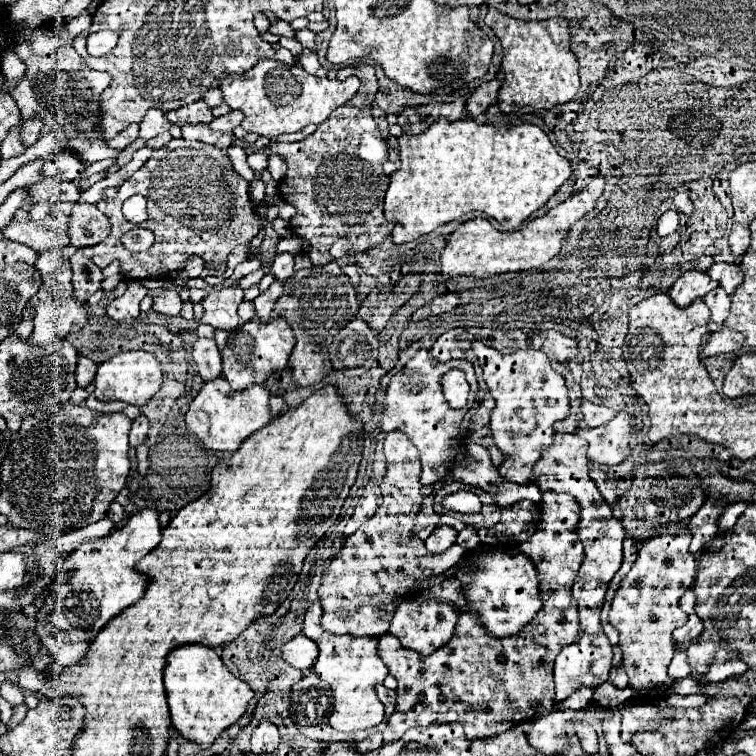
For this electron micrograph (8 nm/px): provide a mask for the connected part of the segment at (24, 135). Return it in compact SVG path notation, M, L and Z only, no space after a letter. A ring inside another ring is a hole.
M30 118L24 120L20 126L20 138L24 146L32 146L38 138L40 138L40 130L42 130L42 122L38 118Z

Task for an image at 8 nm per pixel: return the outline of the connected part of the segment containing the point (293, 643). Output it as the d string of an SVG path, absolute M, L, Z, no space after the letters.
M300 634L282 646L282 658L298 670L304 670L304 672L312 670L314 660L318 658L318 644L308 636Z

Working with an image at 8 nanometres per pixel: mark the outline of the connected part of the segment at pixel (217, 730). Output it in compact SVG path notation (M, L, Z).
M202 644L180 646L170 652L164 668L164 686L166 686L172 726L186 740L196 742L200 748L212 746L214 740L226 728L236 724L254 696L254 692L246 682L230 674L218 652Z

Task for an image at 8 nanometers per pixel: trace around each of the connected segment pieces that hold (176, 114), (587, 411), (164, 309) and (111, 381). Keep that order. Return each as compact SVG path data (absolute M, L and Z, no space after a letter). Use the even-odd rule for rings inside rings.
M204 100L192 102L192 104L182 106L178 110L172 110L172 112L166 112L166 120L172 122L172 124L178 124L178 126L184 126L184 124L210 124L212 118L214 118L212 110L208 108L208 104Z
M582 400L582 414L584 414L584 420L582 420L582 428L596 428L596 426L602 426L606 422L610 422L614 416L616 416L616 410L612 408L604 408L604 406L596 406L588 400Z
M164 288L154 296L154 306L156 312L166 314L166 316L180 316L182 310L182 300L174 288Z
M140 350L124 352L98 366L94 386L96 386L94 396L98 400L104 400L104 402L122 400L126 404L144 406L148 400L152 400L156 396L156 392L162 386L162 368L160 368L160 362L148 352L140 352Z

